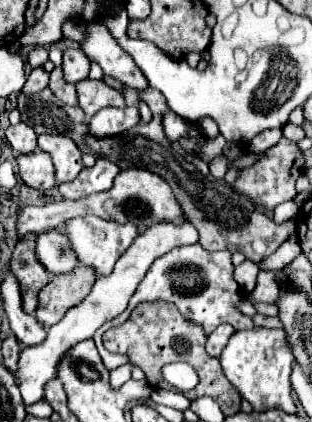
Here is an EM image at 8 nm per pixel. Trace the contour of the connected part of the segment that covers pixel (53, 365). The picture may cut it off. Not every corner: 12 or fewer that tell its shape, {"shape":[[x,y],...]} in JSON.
{"shape":[[158,222],[20,354],[24,404],[44,398],[60,360],[126,310],[148,266],[196,244],[196,228]]}

